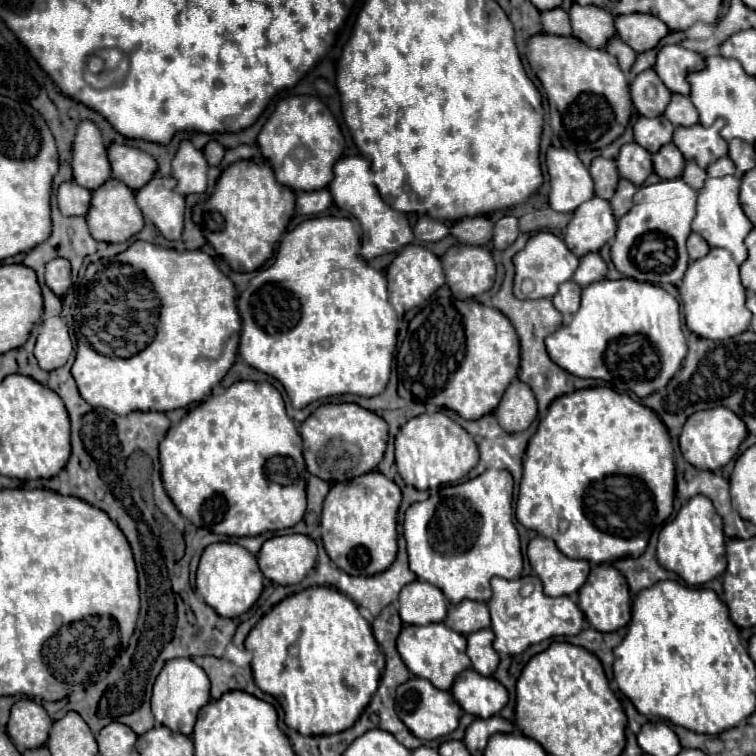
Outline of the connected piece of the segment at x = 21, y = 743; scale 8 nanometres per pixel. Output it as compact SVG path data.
M20 700L12 706L8 720L8 736L20 752L46 744L52 720L36 700Z

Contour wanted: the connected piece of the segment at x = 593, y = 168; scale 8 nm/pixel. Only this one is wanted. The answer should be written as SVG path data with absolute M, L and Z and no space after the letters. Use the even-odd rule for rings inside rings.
M594 158L590 164L590 174L594 178L594 190L598 198L610 200L616 192L618 186L618 170L616 170L616 162L608 160L608 158Z

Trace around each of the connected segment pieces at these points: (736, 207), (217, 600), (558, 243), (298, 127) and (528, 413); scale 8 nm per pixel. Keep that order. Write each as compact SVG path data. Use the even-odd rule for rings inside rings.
M722 176L722 178L708 178L706 186L698 192L698 212L692 220L692 230L700 234L710 248L726 248L732 252L734 260L742 264L748 258L748 250L744 246L744 238L754 228L752 222L746 218L740 202L740 180L736 176Z
M230 542L210 544L200 558L196 572L196 592L204 598L204 602L214 608L214 612L222 618L236 618L248 612L254 602L262 594L262 572L258 570L256 556L252 556L246 548Z
M540 232L528 240L526 248L514 256L516 276L514 276L514 296L520 300L526 298L552 298L558 292L558 286L568 282L578 268L578 258L566 248L564 240L554 234Z
M292 96L278 102L258 134L258 146L270 160L278 182L296 192L310 192L326 188L332 182L332 168L342 156L344 138L334 116L316 96Z
M514 380L506 388L506 394L504 394L502 402L498 404L498 408L494 410L494 414L506 432L512 434L512 432L526 430L538 414L536 398L534 398L530 386L526 386L520 380Z

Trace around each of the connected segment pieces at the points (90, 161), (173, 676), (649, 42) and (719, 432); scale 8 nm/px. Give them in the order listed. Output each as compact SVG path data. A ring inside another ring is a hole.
M80 122L72 146L72 170L74 180L88 188L96 190L110 178L110 162L106 156L106 146L102 142L100 130L94 122Z
M174 658L166 662L152 690L152 714L158 724L164 724L174 732L190 736L196 724L198 710L208 702L210 702L210 680L198 664L194 664L190 658Z
M624 14L616 16L618 36L636 52L646 52L658 46L668 34L668 26L652 14Z
M724 406L714 410L702 410L686 420L686 426L680 434L680 450L694 468L714 472L718 468L724 468L736 456L746 434L746 424L732 410L726 410Z

